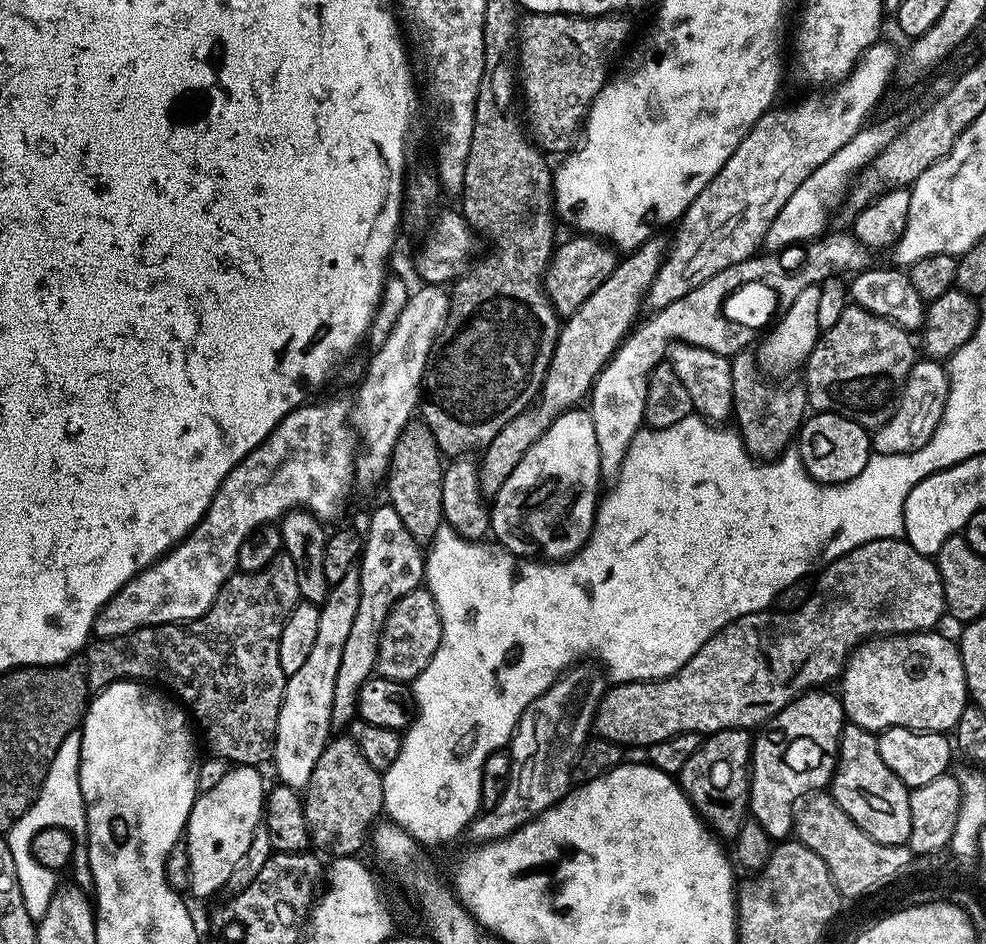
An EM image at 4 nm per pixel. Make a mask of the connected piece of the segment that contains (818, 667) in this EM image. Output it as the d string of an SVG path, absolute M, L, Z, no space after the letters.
M897 538L895 540L875 540L866 542L846 554L842 554L837 560L830 561L829 564L823 565L819 569L820 577L816 580L816 585L812 588L812 597L805 602L801 608L796 608L793 612L776 612L777 610L765 610L746 614L734 622L730 622L725 628L719 628L712 637L674 674L663 676L660 680L631 680L629 684L613 683L605 691L600 700L600 705L596 711L594 721L594 732L599 739L609 740L621 746L628 744L641 744L647 746L654 742L662 742L666 738L674 738L674 734L683 732L699 732L701 734L711 734L721 732L727 728L746 728L749 730L759 729L767 725L773 716L777 716L791 700L796 699L802 692L819 689L821 686L828 684L837 679L843 673L844 666L848 662L848 657L852 651L863 644L865 640L873 638L883 638L885 636L907 636L909 632L927 632L937 627L943 616L946 616L944 607L944 579L940 577L940 572L936 569L936 561L931 556L918 554L914 546L908 543L907 539Z

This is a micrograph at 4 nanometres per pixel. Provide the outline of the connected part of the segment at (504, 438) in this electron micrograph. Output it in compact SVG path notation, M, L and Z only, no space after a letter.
M662 234L652 236L647 242L640 244L639 247L625 255L628 257L625 259L623 257L617 263L614 273L610 274L610 278L606 282L602 282L602 285L598 286L598 289L586 298L582 306L565 319L556 340L556 349L552 355L552 361L548 364L548 371L543 384L540 385L535 401L522 409L510 422L506 422L506 426L502 426L502 430L498 430L498 434L494 434L494 438L490 438L490 442L482 449L478 463L480 466L480 489L485 498L495 497L496 492L502 490L506 478L510 478L510 474L514 474L514 466L518 466L518 462L522 462L522 454L526 454L526 450L530 450L530 446L534 446L534 442L538 442L538 438L542 438L544 431L560 415L579 405L582 402L580 400L587 397L598 373L612 359L612 355L620 347L621 341L635 327L639 319L640 308L643 309L648 290L653 284L653 280L661 268L661 262L667 255L670 246L667 237L664 238L663 236Z

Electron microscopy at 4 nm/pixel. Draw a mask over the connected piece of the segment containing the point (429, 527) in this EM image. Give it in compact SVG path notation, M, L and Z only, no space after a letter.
M409 422L392 447L390 463L386 471L388 478L387 503L398 510L402 526L410 530L416 543L424 546L432 541L434 534L444 524L442 512L442 474L445 461L440 447L434 442L434 434L422 422Z

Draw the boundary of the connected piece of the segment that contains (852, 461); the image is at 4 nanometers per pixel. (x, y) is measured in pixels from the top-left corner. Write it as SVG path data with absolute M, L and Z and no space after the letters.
M817 412L805 419L798 433L798 451L804 469L820 484L844 484L866 466L870 455L870 432L837 412Z

